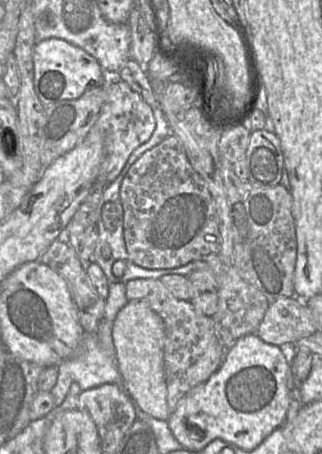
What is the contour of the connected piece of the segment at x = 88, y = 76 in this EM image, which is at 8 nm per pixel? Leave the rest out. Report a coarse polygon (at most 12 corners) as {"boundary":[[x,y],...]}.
{"boundary":[[63,39],[33,47],[44,105],[77,99],[107,72]]}

